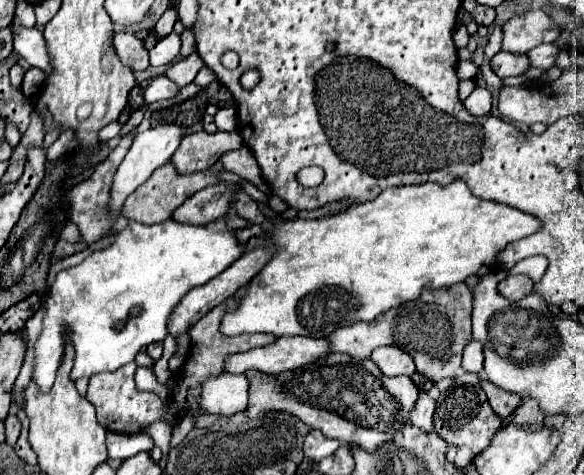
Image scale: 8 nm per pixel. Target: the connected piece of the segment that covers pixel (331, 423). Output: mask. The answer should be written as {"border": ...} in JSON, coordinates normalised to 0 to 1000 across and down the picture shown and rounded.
{"border":[[[560,745],[550,766],[533,766],[526,775],[512,775],[505,783],[481,783],[481,787],[450,787],[443,779],[420,783],[426,800],[426,851],[423,876],[426,884],[447,880],[454,867],[491,867],[533,901],[550,905],[563,922],[577,922],[587,935],[608,931],[628,952],[642,952],[646,939],[670,926],[670,918],[697,888],[700,863],[714,846],[714,813],[707,808],[704,792],[676,792],[663,796],[642,771],[639,758],[604,754],[594,745]]]}

